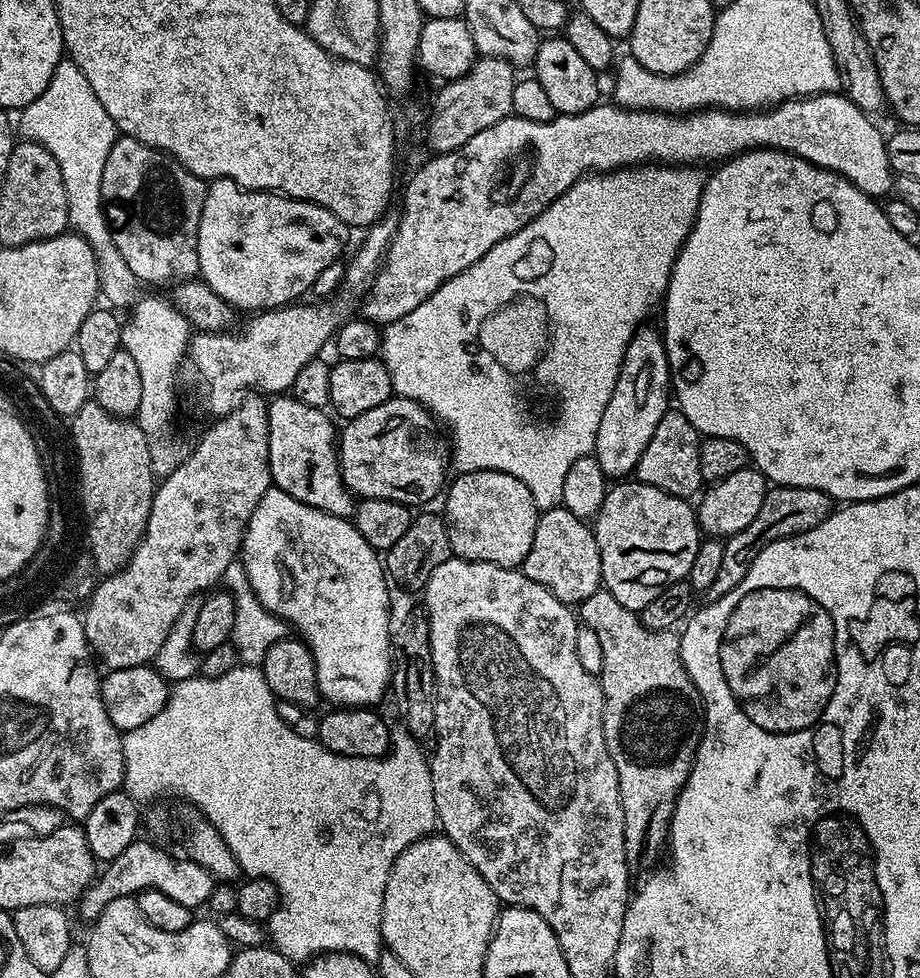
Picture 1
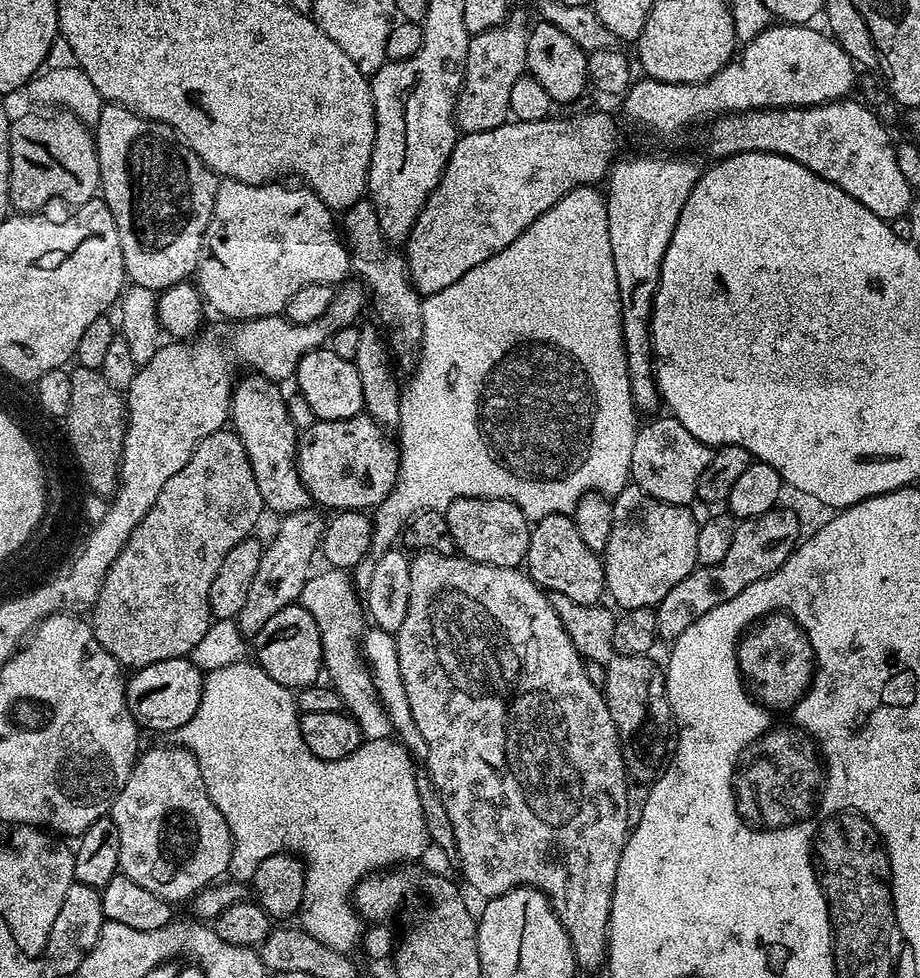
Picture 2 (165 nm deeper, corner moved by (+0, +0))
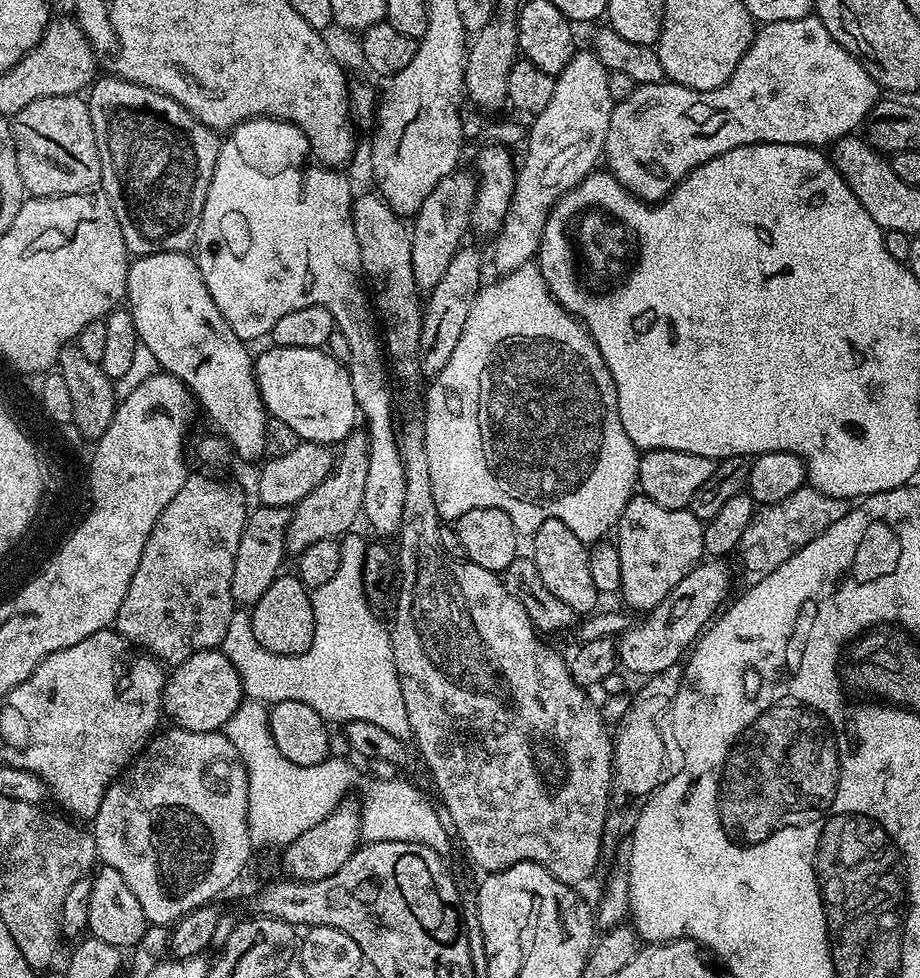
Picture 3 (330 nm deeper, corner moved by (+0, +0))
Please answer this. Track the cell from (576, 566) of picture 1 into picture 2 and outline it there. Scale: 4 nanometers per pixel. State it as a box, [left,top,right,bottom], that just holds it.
[526,514,605,604]

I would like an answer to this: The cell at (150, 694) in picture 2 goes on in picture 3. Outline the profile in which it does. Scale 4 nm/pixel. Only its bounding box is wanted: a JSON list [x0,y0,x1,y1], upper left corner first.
[162,650,245,732]

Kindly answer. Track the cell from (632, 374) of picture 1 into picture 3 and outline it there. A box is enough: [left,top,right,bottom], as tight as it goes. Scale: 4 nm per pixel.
[603,14,878,202]

